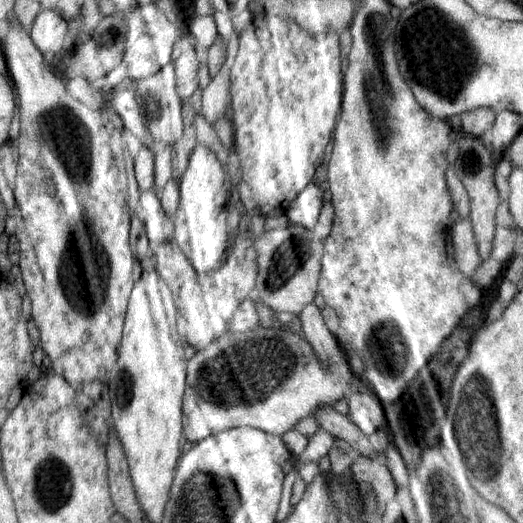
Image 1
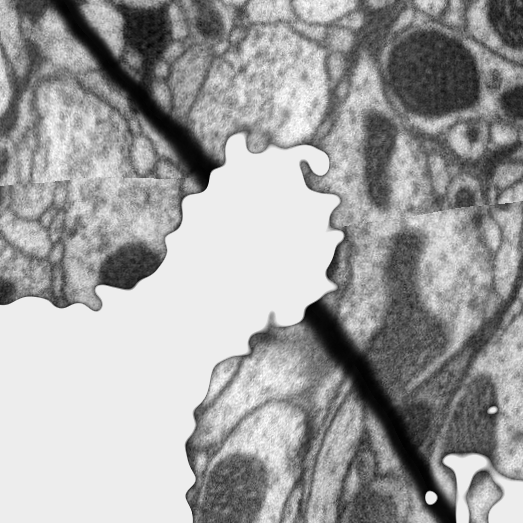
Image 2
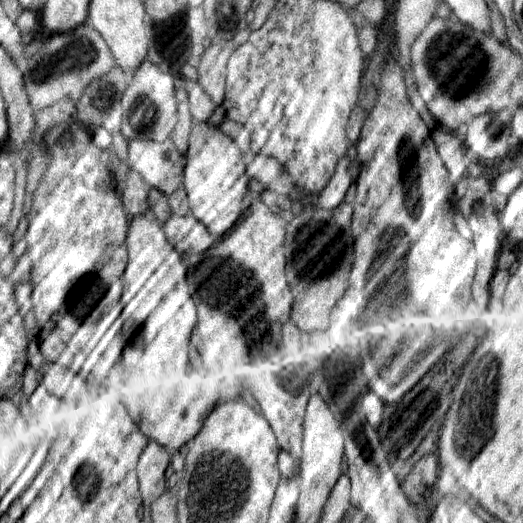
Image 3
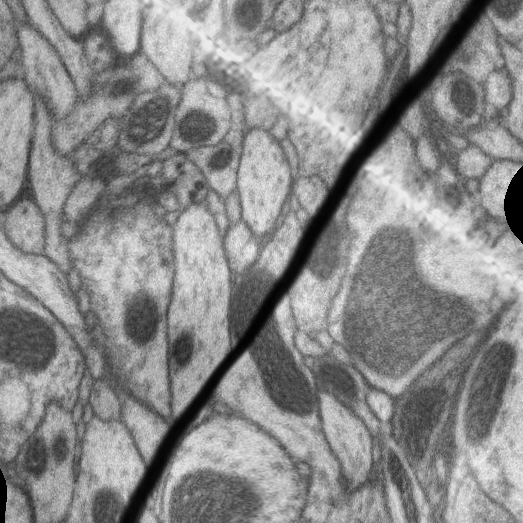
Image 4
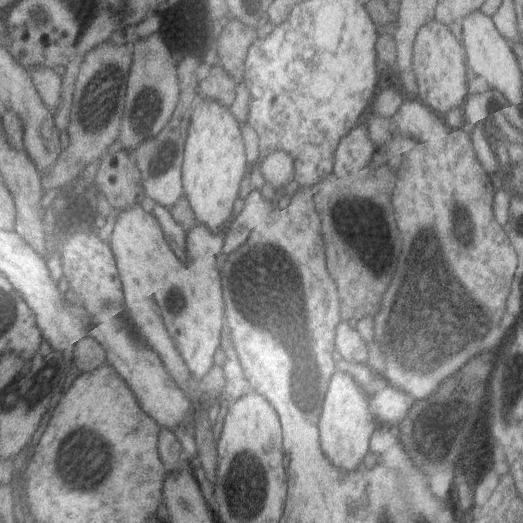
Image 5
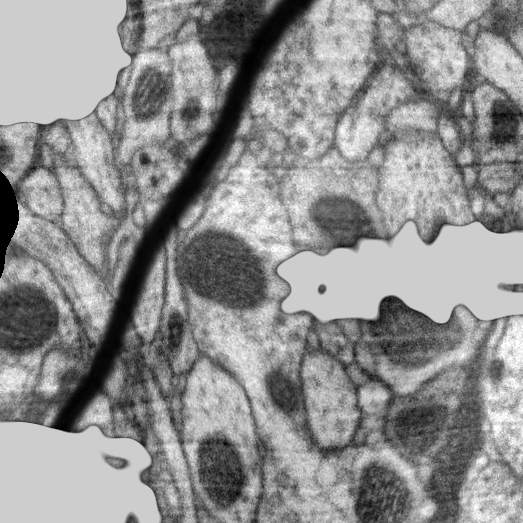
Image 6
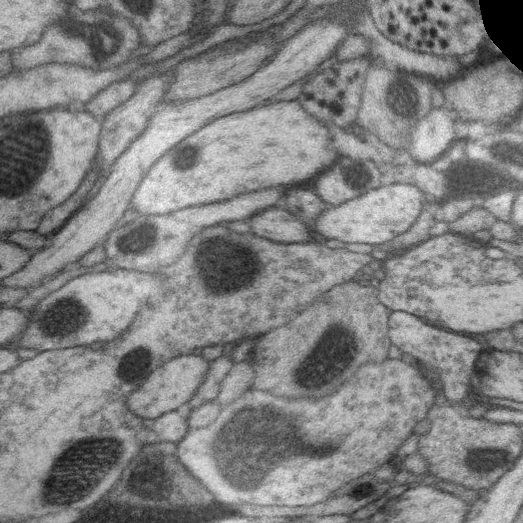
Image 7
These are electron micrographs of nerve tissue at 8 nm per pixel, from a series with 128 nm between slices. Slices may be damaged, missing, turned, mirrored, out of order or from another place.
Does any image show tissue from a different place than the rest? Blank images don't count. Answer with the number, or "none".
none

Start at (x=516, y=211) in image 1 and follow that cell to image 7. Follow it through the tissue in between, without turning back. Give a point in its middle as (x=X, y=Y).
(x=417, y=519)

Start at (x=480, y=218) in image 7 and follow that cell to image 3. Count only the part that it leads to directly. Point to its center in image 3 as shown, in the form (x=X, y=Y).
(x=210, y=70)

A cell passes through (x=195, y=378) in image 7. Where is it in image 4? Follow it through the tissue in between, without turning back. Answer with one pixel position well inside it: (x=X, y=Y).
(x=351, y=440)

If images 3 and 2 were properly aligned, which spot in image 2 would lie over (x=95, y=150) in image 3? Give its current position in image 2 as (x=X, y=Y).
(x=109, y=128)

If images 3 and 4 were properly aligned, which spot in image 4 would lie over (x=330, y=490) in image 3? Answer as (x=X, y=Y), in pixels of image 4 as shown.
(x=359, y=495)

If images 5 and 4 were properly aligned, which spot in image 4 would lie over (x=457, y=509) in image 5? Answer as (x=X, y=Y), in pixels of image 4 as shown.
(x=437, y=509)

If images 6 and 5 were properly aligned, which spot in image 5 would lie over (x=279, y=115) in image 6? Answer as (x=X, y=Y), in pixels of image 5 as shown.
(x=290, y=139)

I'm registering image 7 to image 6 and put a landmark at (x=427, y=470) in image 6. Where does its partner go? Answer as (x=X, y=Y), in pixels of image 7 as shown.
(x=107, y=494)

